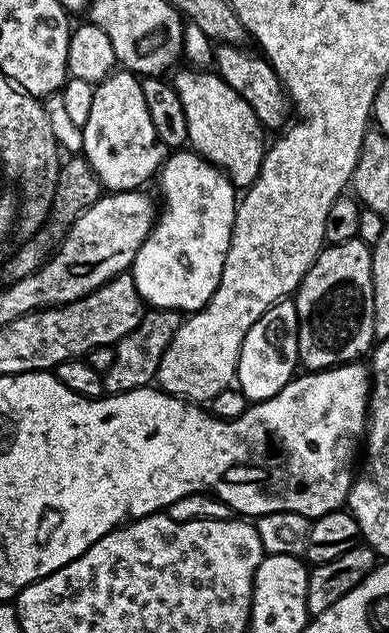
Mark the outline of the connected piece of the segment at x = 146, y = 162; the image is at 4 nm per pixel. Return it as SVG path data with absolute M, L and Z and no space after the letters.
M116 70L95 85L93 106L83 129L81 155L93 166L99 183L108 193L134 192L162 168L165 149L153 130L149 110L145 107L143 80L134 72Z

